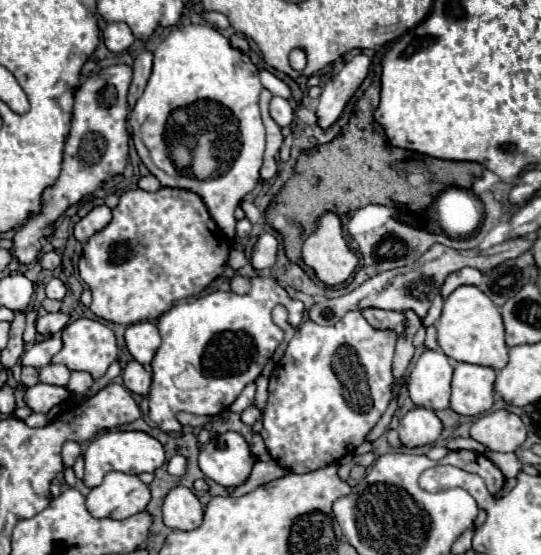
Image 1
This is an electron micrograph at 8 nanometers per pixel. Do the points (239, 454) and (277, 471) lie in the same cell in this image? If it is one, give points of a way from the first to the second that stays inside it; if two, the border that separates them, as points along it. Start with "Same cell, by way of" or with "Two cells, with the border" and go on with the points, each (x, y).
Two cells, with the border (229, 490), (239, 487), (240, 485), (243, 485), (248, 480), (248, 477), (250, 477), (251, 475), (253, 466), (255, 465), (255, 460)

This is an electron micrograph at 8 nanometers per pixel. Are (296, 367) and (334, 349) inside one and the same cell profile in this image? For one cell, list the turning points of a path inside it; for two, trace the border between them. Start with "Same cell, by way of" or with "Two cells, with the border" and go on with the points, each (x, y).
Same cell, by way of (319, 366)

